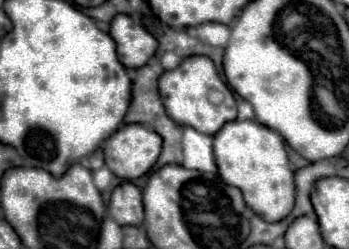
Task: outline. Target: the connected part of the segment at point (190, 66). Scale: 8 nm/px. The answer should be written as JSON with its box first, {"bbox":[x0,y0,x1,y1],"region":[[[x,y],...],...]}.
{"bbox":[160,56,236,136],"region":[[[188,56],[174,70],[166,70],[160,76],[160,94],[162,104],[172,120],[182,126],[190,126],[194,130],[202,130],[202,134],[214,136],[226,122],[236,120],[236,100],[230,88],[218,76],[214,62],[208,56]]]}

